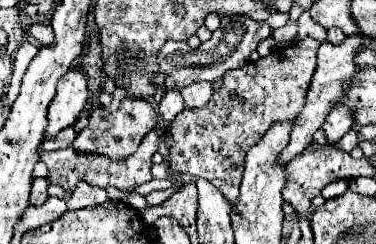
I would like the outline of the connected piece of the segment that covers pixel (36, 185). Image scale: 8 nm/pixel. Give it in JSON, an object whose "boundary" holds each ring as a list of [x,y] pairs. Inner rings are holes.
{"boundary":[[[37,177],[33,181],[33,189],[31,189],[31,205],[43,205],[45,199],[47,199],[47,179]]]}

